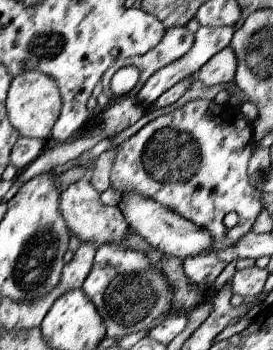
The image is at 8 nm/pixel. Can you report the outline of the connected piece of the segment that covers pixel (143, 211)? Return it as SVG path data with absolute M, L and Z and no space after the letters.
M136 191L120 194L120 201L118 201L117 206L126 216L131 231L136 235L140 235L149 245L162 251L166 256L178 257L184 260L186 257L194 257L198 253L210 251L212 247L216 246L212 241L212 235L206 229L194 225L189 219L170 211L168 207L160 205L158 201L142 197Z

